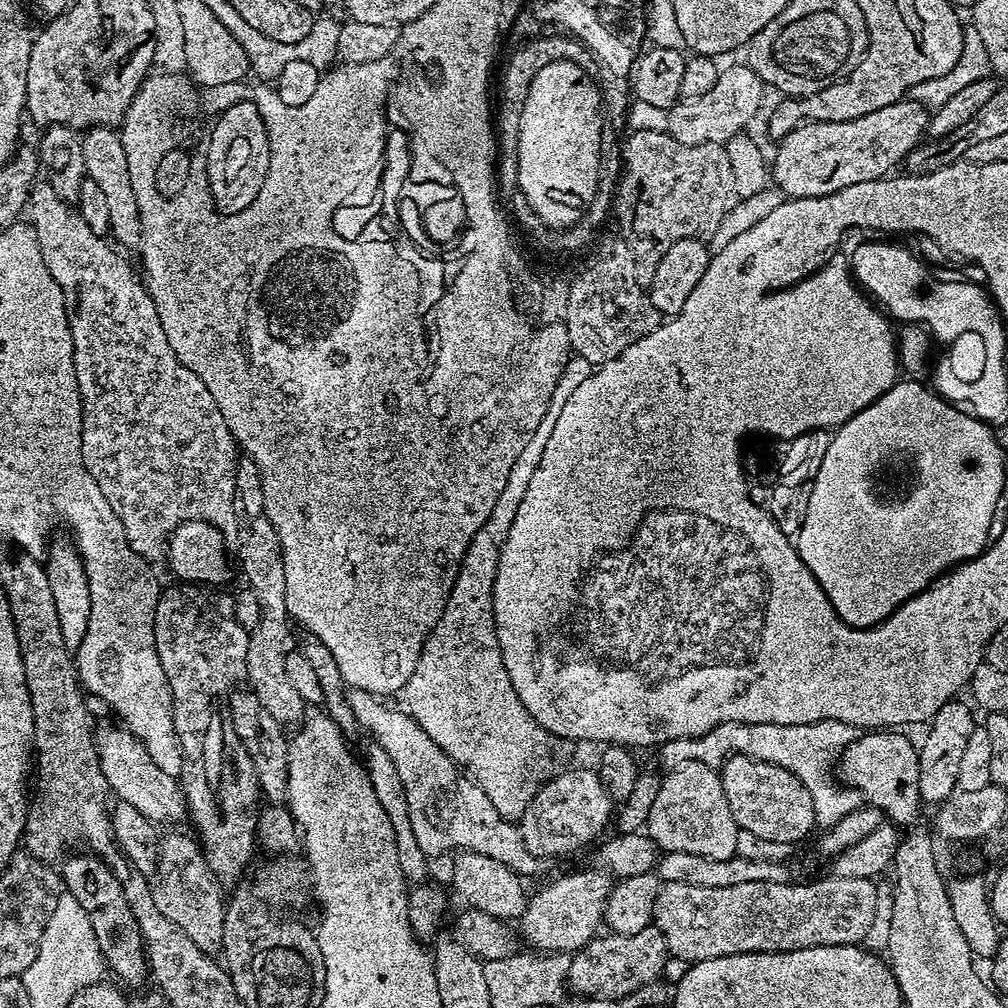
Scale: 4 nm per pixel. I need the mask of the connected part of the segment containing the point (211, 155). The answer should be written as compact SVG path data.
M240 101L215 117L212 137L208 140L208 185L217 212L229 216L238 214L258 198L266 170L270 170L270 142L268 126L258 114L258 106Z

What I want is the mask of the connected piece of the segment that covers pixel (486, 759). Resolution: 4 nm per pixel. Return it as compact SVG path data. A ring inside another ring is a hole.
M576 360L576 364L565 364L565 368L562 370L562 378L558 378L559 388L556 388L556 393L549 398L546 414L540 416L538 430L534 430L534 434L530 434L530 438L524 441L522 454L518 454L514 458L514 467L506 471L506 486L500 488L497 500L492 503L490 518L486 518L482 522L482 526L470 538L470 546L462 558L460 569L458 570L458 578L454 578L454 586L450 590L446 606L442 610L438 622L433 626L432 633L426 638L426 642L422 646L422 654L418 658L418 666L414 666L414 674L410 674L410 678L404 683L402 689L402 697L404 696L402 704L408 715L414 718L414 722L418 722L418 726L422 726L422 730L426 730L426 734L430 734L430 738L434 738L434 742L456 763L457 768L463 770L476 781L476 785L483 790L486 798L490 798L490 802L494 802L494 810L498 810L498 814L502 814L502 818L513 822L520 821L522 814L526 814L526 806L530 806L534 794L538 794L538 790L542 785L569 767L570 761L568 759L572 756L573 745L569 741L563 740L560 736L550 734L542 726L538 726L538 722L534 722L530 718L526 706L522 706L522 700L518 698L518 694L514 691L514 684L510 682L510 674L506 674L506 662L502 662L502 650L498 646L498 634L496 633L496 623L494 622L494 602L492 601L494 578L498 570L500 546L510 530L510 522L514 522L514 514L518 514L518 502L522 502L522 494L526 494L526 486L530 486L530 478L534 475L534 470L538 470L538 461L542 458L542 450L546 450L546 442L550 439L550 434L554 430L554 422L558 418L558 413L561 412L562 406L566 406L568 392L572 392L572 388L576 388L576 384L580 384L580 380L584 380L584 376L588 376L588 364L584 364L584 360Z

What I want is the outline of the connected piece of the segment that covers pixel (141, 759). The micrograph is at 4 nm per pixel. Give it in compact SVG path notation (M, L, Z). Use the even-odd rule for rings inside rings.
M104 724L94 732L96 753L102 774L106 778L111 795L116 800L134 806L147 820L157 826L176 826L180 819L185 819L186 805L184 789L180 787L177 777L163 772L156 763L157 757L135 734L123 726L111 728Z

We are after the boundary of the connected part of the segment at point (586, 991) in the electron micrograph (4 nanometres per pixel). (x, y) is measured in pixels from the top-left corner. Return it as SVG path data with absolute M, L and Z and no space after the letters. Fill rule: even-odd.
M640 926L628 930L625 936L597 935L585 948L572 956L568 971L567 987L576 991L577 997L618 1000L630 995L664 971L664 962L669 955L666 938L655 926Z

